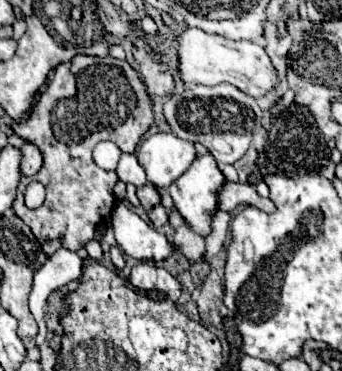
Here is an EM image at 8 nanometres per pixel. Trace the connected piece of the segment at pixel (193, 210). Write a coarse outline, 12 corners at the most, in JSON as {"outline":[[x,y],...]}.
{"outline":[[210,154],[196,156],[170,196],[196,234],[210,234],[224,182]]}

